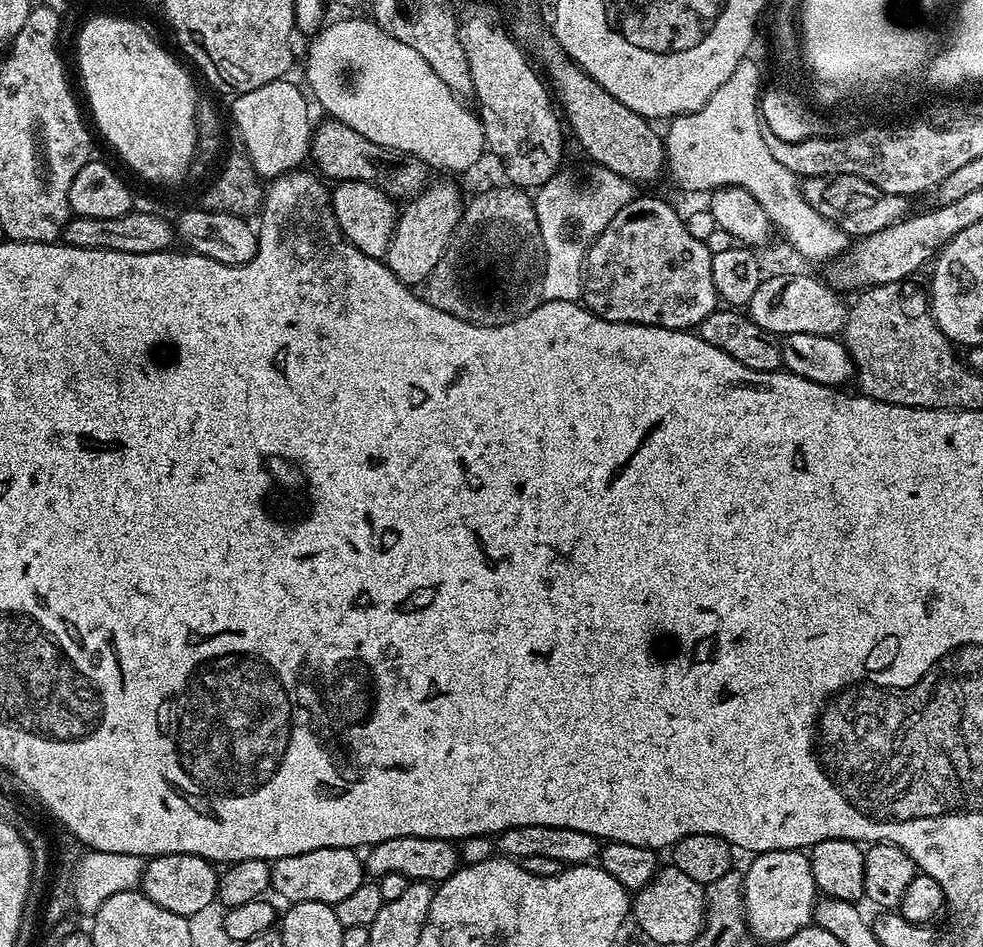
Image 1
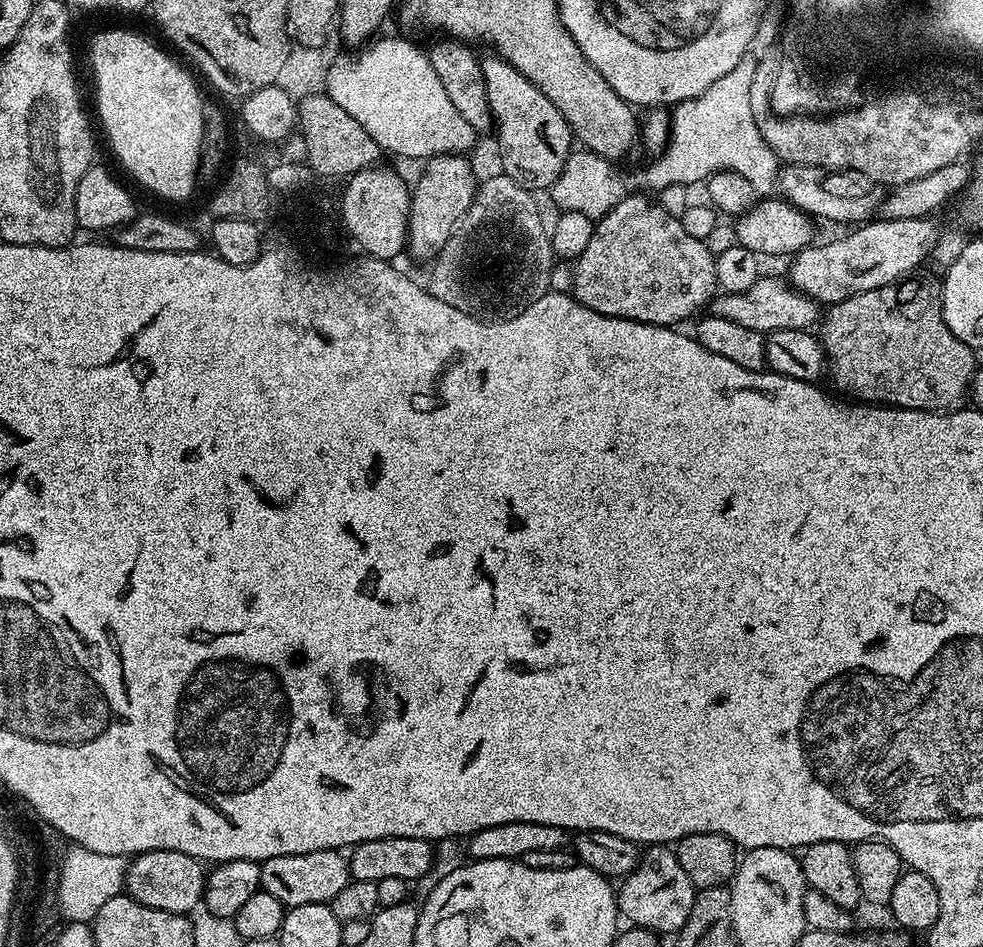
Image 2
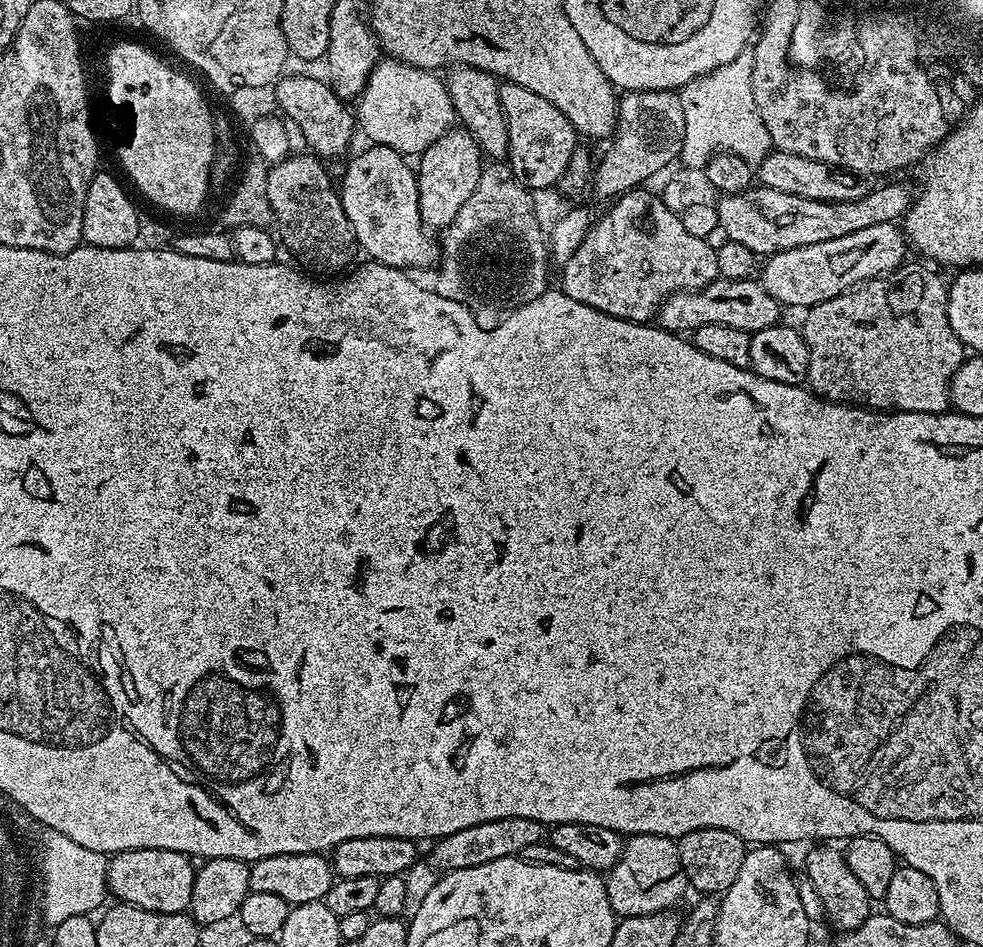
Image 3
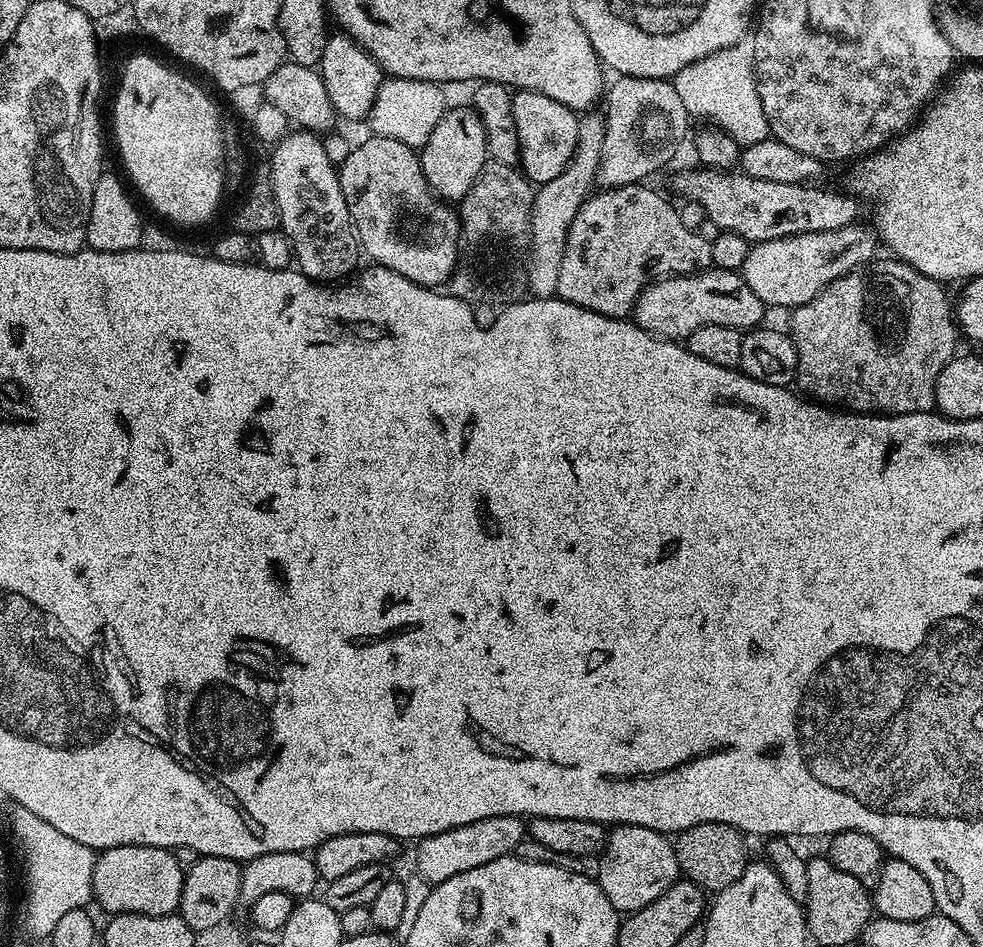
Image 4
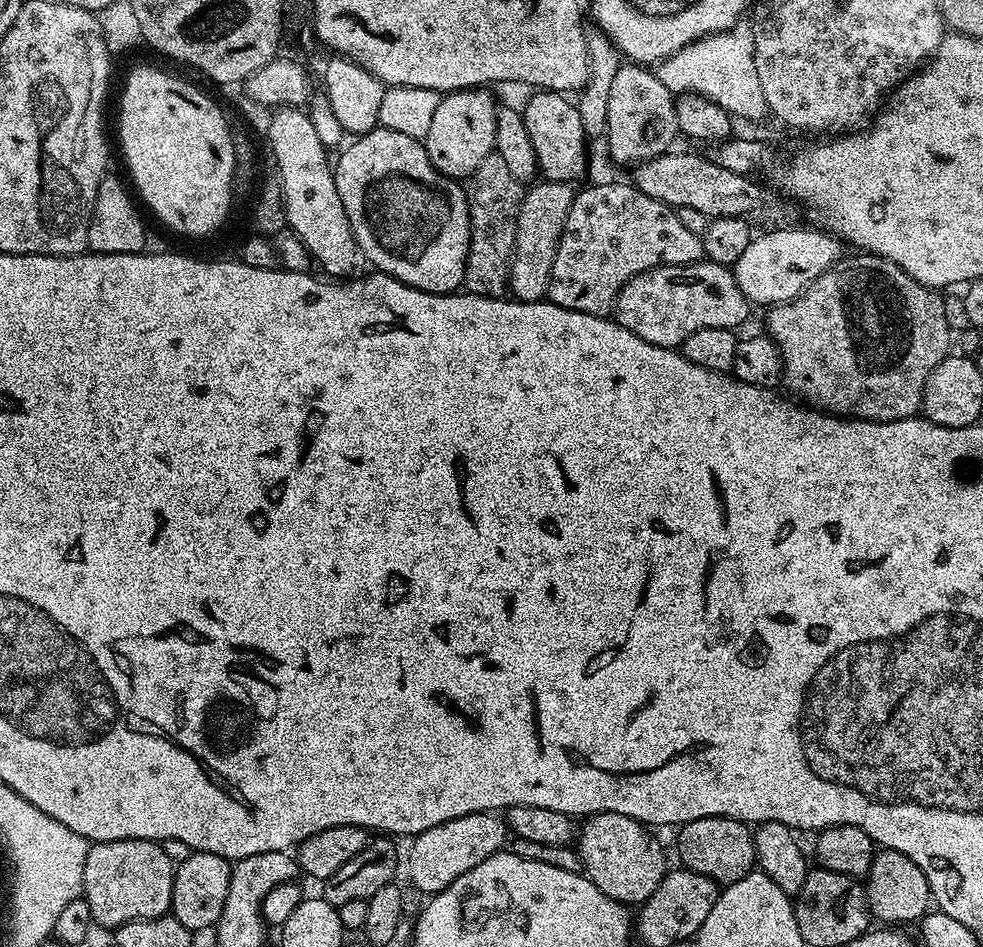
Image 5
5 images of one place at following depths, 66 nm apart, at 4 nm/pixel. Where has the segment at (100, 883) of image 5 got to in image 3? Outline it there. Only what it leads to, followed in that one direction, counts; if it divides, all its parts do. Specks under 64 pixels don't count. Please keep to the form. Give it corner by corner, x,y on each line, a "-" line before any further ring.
139,848
117,852
108,861
108,892
116,895
115,899
121,904
133,904
142,910
154,910
162,914
188,912
190,893
194,890
196,868
193,861
183,852
174,850
158,850
157,848

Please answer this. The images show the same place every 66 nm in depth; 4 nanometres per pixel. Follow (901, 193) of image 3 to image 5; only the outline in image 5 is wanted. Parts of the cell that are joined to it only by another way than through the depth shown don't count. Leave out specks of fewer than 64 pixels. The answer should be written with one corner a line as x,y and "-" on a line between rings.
668,151
663,156
654,157
652,160
642,161
635,165
633,176
630,176
631,183
636,185
642,194
650,194
650,198
658,198
658,202
668,204
671,208
685,210
689,208
692,212
701,212
707,218
747,218
755,222
764,216
772,208
772,196
760,184
755,184
755,179
734,174
734,170
726,170
709,160
707,155
695,156
695,151
686,153
674,153

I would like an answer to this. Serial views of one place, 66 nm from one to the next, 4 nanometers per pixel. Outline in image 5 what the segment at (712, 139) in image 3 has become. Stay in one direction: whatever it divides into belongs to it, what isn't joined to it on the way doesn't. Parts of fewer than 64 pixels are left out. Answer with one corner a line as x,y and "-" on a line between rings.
741,22
725,32
715,32
712,36
695,40
670,58
660,61
654,71
673,94
704,96
711,104
725,108
733,117
760,120
769,115
755,69
754,34
747,23

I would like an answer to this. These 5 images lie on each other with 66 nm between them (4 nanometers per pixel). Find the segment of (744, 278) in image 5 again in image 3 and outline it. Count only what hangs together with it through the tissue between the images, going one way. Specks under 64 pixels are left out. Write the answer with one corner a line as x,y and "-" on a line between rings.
895,223
866,226
866,230
842,234
842,238
829,238
826,242
814,242
814,246
794,246
794,250
775,252
763,261
764,269
758,272
758,279
781,306
788,307
789,304
792,308
807,310
875,276
895,272
905,263
907,252
910,252
910,245

